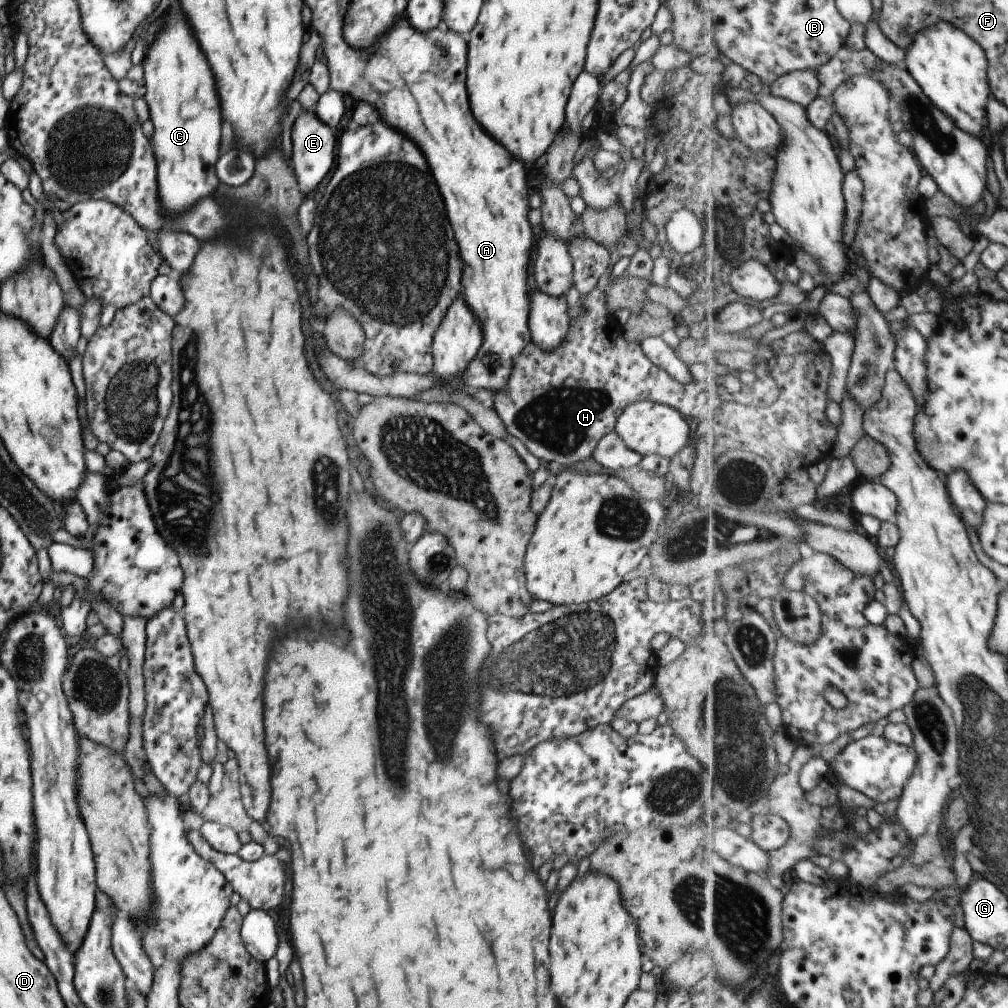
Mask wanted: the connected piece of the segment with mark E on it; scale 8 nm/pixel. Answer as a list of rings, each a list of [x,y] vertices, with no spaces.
[[[302,112],[292,126],[292,166],[298,176],[298,186],[306,194],[313,196],[324,178],[330,174],[336,157],[335,132],[320,122],[315,112]]]

